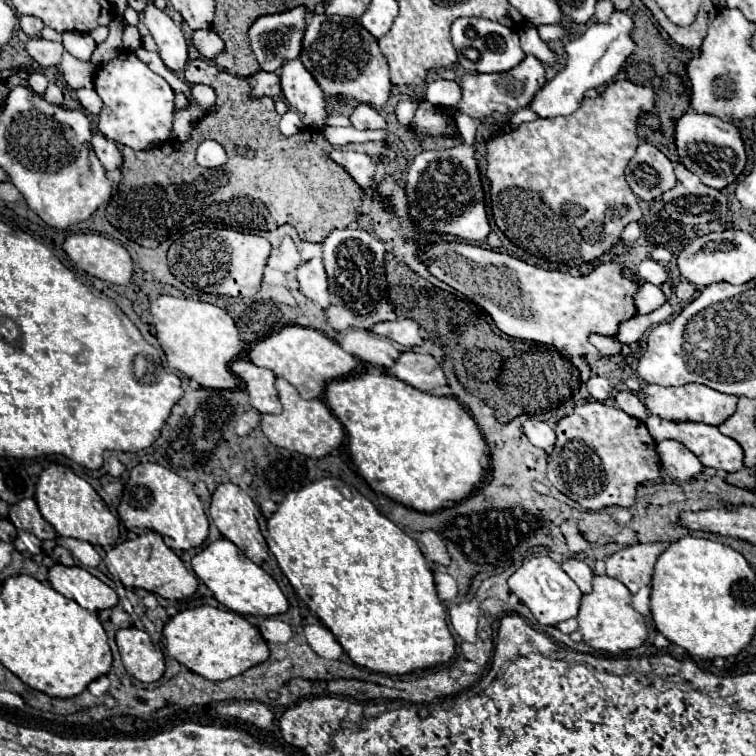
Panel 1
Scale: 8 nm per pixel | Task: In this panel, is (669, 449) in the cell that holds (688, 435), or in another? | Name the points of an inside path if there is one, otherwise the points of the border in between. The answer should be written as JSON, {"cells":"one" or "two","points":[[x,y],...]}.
{"cells":"two","points":[[656,443],[663,442],[664,440],[681,442],[696,455],[696,458],[705,467]]}

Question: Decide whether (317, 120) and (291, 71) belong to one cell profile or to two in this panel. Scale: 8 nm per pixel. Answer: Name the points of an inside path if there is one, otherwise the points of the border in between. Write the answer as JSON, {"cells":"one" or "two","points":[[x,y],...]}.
{"cells":"one","points":[[314,110]]}

